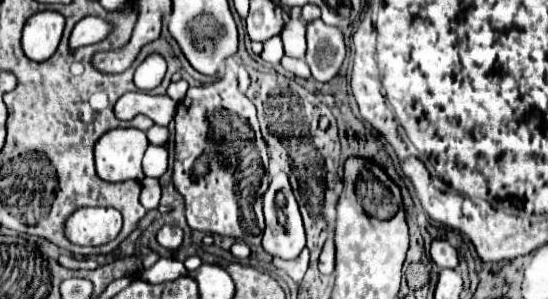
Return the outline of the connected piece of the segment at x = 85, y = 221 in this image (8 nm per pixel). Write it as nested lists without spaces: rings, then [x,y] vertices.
[[[105,207],[79,209],[67,223],[67,235],[77,245],[105,245],[121,231],[123,219],[119,211]]]

